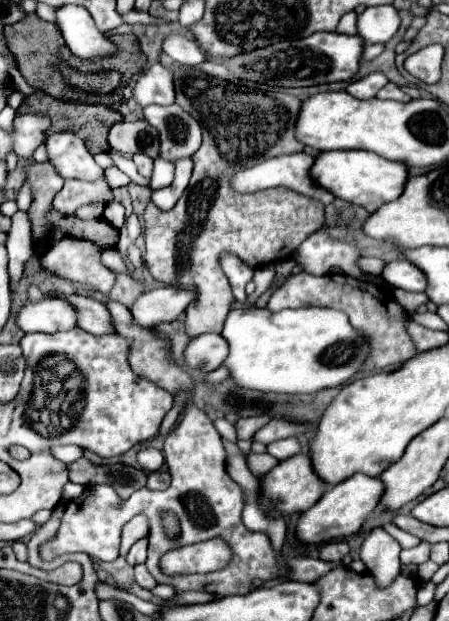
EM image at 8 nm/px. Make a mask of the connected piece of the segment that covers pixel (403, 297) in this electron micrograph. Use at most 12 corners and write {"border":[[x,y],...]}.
{"border":[[393,290],[403,308],[411,314],[417,306],[427,304],[427,294]]}

